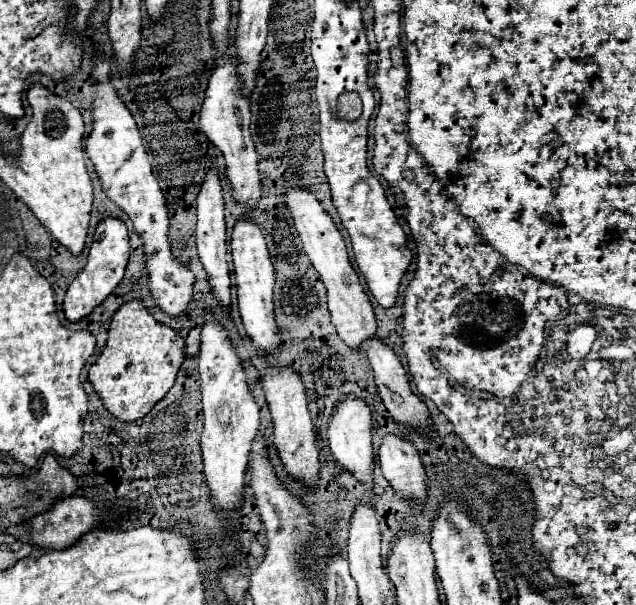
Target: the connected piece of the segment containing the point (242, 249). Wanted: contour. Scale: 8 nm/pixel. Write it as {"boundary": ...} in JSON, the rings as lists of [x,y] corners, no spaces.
{"boundary":[[[238,218],[232,230],[232,240],[230,240],[230,252],[234,260],[234,276],[236,276],[236,286],[238,286],[238,306],[240,306],[240,316],[246,328],[246,334],[254,340],[256,350],[260,354],[274,352],[280,344],[280,338],[276,336],[276,322],[274,322],[274,306],[272,306],[272,290],[274,290],[274,266],[272,258],[266,248],[266,240],[250,218]]]}

